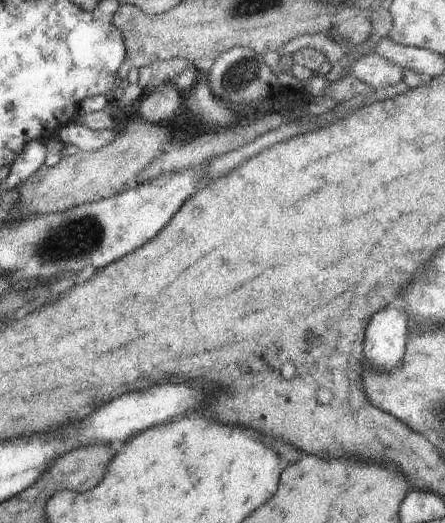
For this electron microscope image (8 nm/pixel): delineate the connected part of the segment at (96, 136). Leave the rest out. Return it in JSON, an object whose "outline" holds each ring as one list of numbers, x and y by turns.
{"outline":[[69,121,59,131,57,137,66,145,75,145,79,151,97,151,107,147,117,137,117,131,114,129,93,131,88,127]]}

